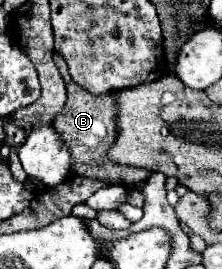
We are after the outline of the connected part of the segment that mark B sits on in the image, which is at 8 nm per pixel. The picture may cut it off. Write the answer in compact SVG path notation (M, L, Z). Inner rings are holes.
M53 53L53 61L59 67L61 77L65 79L67 85L67 103L63 107L63 111L55 117L53 127L57 129L61 141L65 143L65 147L69 147L71 153L71 173L73 175L81 175L81 177L89 177L89 179L97 179L97 181L107 181L109 185L137 185L141 181L145 181L149 177L147 169L137 169L137 167L123 167L117 165L113 161L109 161L107 149L115 139L117 127L115 127L115 101L113 95L91 95L89 91L85 91L83 87L79 87L73 79L69 79L69 71L67 65L63 61L63 57L59 53Z

